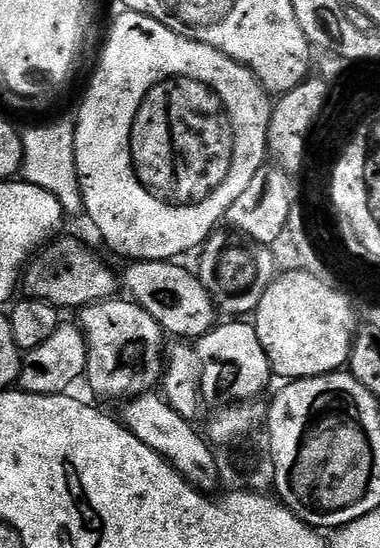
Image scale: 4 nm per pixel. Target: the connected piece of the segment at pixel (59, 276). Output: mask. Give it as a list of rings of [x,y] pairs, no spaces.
[[[64,239],[52,240],[23,269],[23,295],[34,300],[44,300],[57,310],[65,310],[64,308],[79,310],[85,308],[87,304],[97,304],[103,300],[113,299],[117,295],[117,273],[115,276],[82,241]]]

